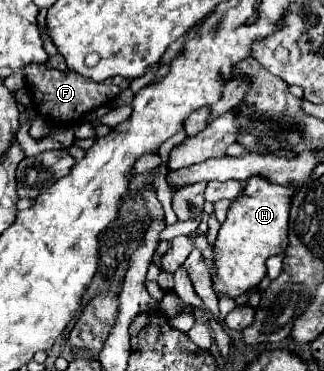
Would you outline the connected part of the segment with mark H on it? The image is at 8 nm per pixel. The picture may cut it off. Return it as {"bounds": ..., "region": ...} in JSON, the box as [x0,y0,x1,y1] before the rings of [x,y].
{"bounds":[212,180,296,298],"region":[[[248,180],[244,196],[230,206],[212,246],[212,286],[216,294],[238,298],[260,284],[266,276],[266,260],[274,254],[282,254],[288,246],[288,212],[294,192],[296,188],[280,188],[278,184],[268,184],[268,180]]]}

